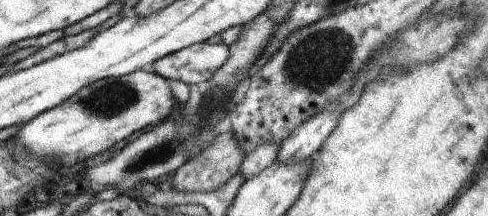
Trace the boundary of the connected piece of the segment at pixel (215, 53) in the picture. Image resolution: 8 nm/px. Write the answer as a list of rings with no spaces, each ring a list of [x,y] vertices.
[[[203,42],[169,54],[153,64],[154,73],[163,79],[180,80],[200,87],[214,78],[214,73],[228,62],[229,46]]]

